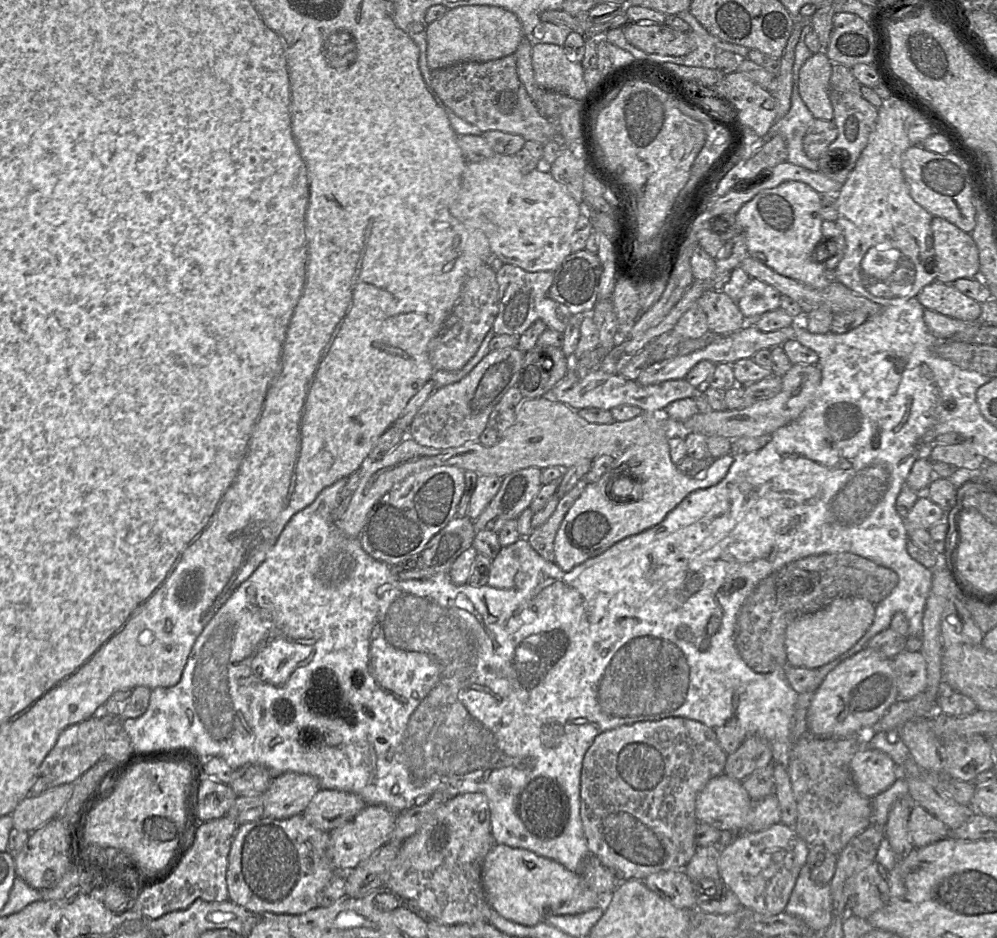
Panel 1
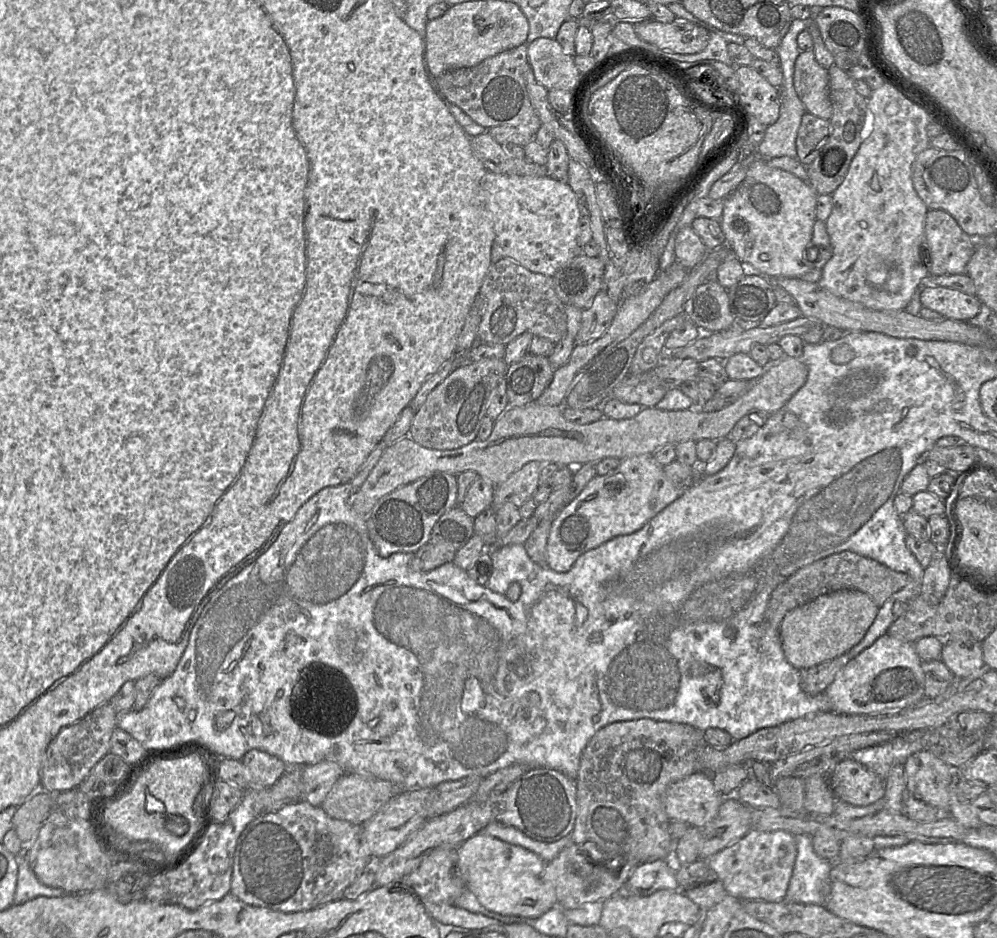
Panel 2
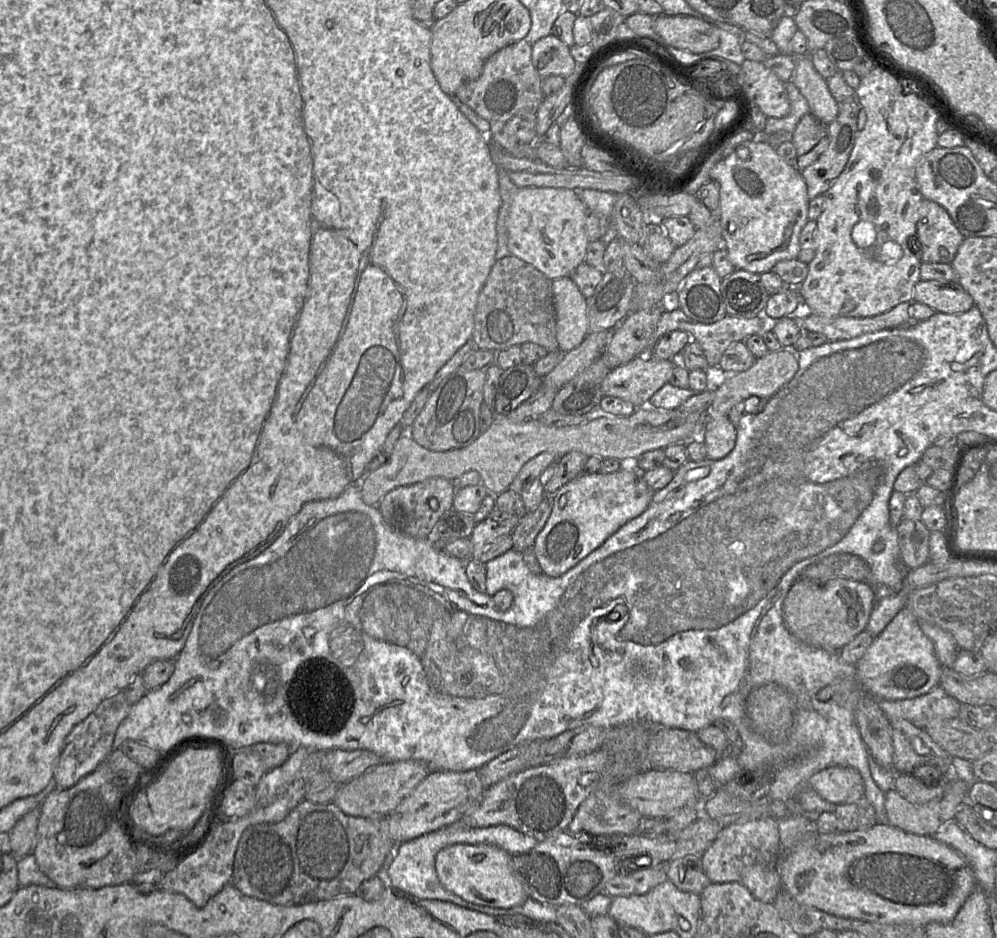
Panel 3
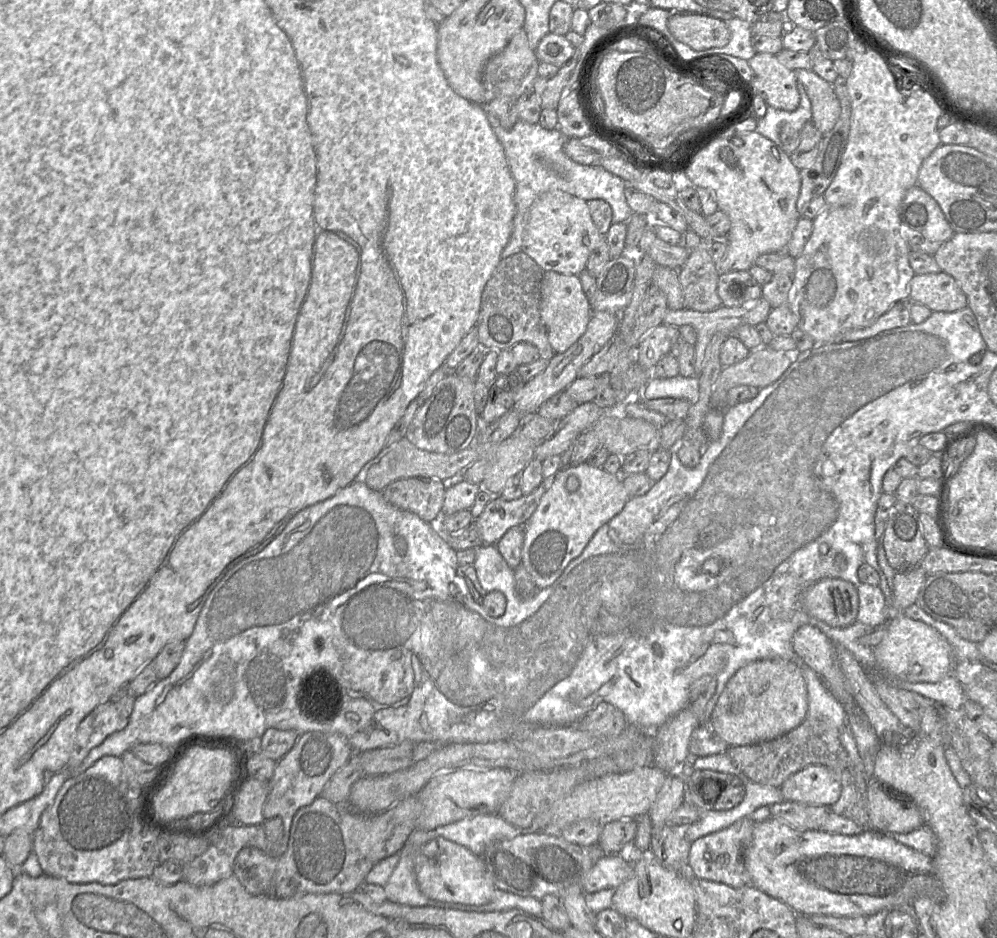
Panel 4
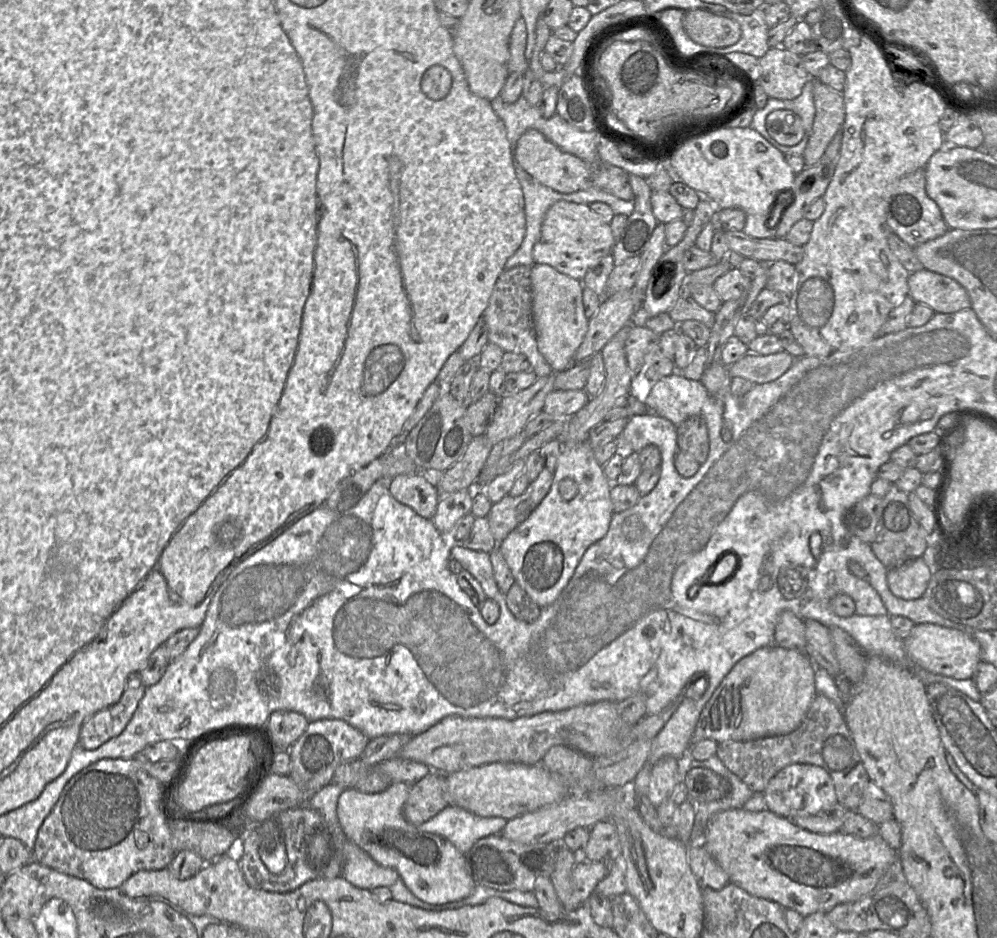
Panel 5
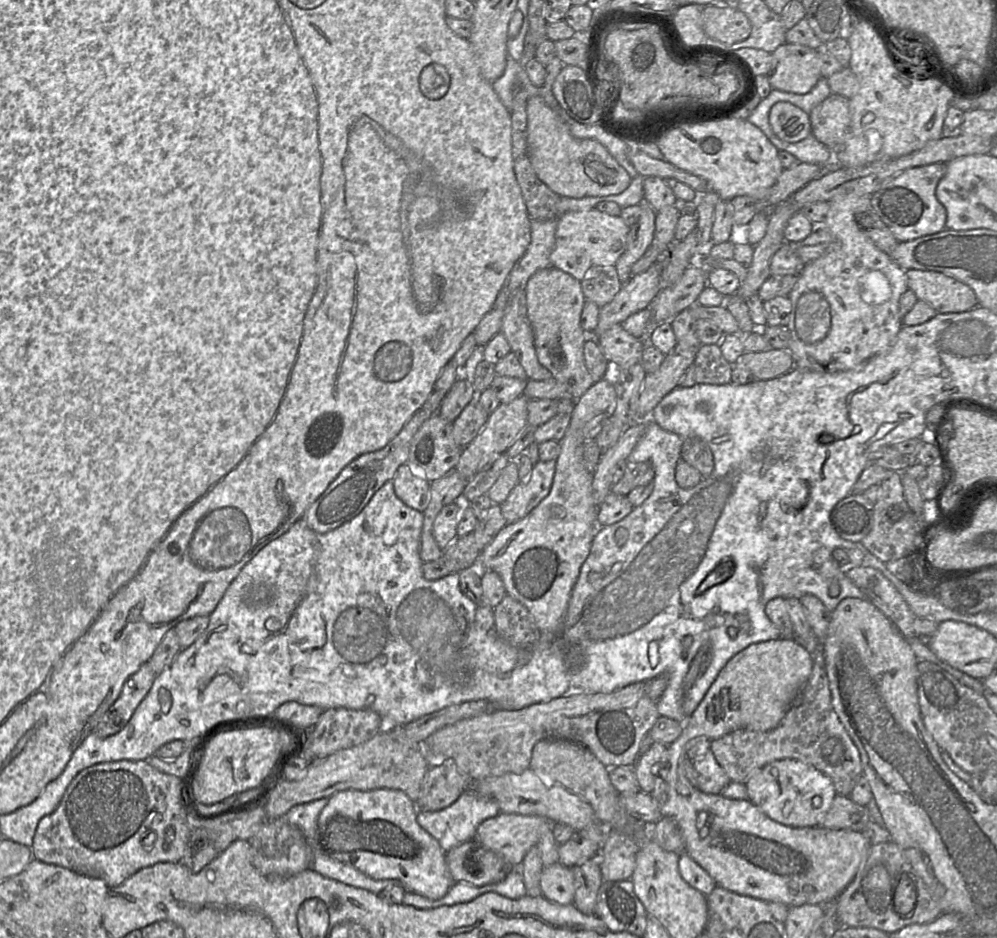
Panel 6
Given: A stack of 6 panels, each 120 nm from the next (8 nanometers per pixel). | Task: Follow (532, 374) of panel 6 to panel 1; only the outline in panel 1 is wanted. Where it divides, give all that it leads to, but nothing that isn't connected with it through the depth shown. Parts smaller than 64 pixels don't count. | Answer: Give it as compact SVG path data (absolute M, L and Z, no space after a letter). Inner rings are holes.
M503 264L496 272L496 279L499 286L498 313L492 326L495 335L521 336L537 320L543 321L547 328L564 333L572 314L568 307L550 296L554 272L527 272L515 265Z

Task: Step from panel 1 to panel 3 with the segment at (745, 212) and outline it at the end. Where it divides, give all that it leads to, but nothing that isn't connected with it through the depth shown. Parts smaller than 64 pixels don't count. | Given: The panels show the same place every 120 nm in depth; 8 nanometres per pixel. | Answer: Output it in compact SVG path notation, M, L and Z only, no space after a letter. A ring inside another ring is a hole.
M760 137L741 143L730 155L719 161L710 170L710 179L720 185L718 218L722 227L722 246L736 269L762 274L772 271L781 260L797 259L801 230L808 222L809 197L807 185L801 172L786 163L776 148Z

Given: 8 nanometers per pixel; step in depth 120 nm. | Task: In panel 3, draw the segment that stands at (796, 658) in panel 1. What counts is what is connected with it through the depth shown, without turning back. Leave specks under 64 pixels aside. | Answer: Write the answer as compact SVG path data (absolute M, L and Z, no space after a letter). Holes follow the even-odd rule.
M836 578L826 583L797 580L786 595L782 613L788 630L802 643L840 650L866 629L875 606L875 593L867 582Z

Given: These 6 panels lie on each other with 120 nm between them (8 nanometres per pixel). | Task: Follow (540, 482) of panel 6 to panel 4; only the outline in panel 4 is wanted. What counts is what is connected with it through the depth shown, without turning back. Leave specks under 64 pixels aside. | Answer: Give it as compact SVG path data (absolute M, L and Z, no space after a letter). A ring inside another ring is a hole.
M547 482L531 494L517 500L506 501L500 497L489 502L475 524L483 545L496 545L512 528L523 526L536 511L547 490Z

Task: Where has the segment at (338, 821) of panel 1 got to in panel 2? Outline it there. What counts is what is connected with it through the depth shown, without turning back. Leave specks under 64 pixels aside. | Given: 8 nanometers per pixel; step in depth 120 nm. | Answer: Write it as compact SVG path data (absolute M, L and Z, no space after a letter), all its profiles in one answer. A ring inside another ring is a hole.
M345 774L334 784L320 807L331 818L362 825L402 791L401 788L390 781L360 774Z

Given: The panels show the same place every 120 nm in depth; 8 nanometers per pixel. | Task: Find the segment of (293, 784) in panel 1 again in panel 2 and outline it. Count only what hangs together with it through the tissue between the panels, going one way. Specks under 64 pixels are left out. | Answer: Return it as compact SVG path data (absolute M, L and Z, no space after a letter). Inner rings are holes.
M322 761L301 767L304 783L304 799L312 806L321 806L334 784L345 775L341 767L332 761Z

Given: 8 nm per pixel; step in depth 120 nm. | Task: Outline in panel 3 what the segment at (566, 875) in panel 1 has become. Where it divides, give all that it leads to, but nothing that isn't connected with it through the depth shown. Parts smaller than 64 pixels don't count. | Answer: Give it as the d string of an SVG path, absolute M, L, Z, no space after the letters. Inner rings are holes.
M454 844L441 849L435 857L440 883L462 899L495 908L511 908L528 899L522 884L512 871L512 855L491 844Z

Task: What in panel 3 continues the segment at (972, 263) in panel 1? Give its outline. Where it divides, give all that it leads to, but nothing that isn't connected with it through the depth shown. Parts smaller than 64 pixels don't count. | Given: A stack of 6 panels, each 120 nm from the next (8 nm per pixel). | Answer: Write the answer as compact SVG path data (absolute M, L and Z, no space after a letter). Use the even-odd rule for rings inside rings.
M928 199L921 201L913 243L921 262L951 264L964 239L941 205Z

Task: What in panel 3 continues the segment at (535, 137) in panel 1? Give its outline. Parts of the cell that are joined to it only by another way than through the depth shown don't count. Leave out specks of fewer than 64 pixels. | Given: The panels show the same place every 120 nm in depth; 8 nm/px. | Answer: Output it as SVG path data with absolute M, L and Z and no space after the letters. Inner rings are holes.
M521 39L501 48L488 58L480 76L462 84L456 97L488 121L507 122L518 112L537 113L545 97L542 79L532 64L532 45Z

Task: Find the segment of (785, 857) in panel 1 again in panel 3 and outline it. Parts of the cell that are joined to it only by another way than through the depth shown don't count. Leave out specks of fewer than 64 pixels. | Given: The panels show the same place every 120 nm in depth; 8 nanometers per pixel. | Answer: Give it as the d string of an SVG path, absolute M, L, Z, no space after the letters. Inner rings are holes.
M765 816L744 824L732 824L723 827L712 845L701 856L703 870L711 883L735 882L744 886L757 900L773 903L781 890L778 873L778 861L781 857L781 845L778 822Z

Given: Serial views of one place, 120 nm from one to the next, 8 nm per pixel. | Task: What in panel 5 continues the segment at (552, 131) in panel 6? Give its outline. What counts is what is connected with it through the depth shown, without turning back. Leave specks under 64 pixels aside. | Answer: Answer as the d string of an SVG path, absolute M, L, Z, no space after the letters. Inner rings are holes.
M536 129L525 131L514 147L514 160L537 182L560 193L573 193L597 188L623 200L634 200L628 179L610 173L606 168L592 166L579 157L564 152Z

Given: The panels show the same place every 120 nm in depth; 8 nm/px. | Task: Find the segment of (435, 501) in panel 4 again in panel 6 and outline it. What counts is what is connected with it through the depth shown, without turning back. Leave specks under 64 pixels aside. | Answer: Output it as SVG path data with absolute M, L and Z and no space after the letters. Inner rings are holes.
M409 462L398 467L392 481L397 497L423 513L429 504L431 482L414 475Z

